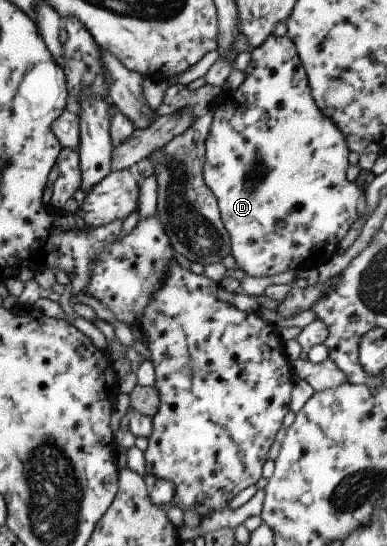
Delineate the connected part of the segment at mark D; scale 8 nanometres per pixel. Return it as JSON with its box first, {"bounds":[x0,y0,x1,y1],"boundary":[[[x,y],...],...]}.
{"bounds":[202,34,367,278],"boundary":[[[270,34],[249,53],[250,61],[242,70],[242,84],[212,102],[212,108],[223,106],[229,113],[216,112],[210,122],[202,178],[216,198],[222,226],[231,239],[230,255],[236,269],[259,278],[288,269],[317,268],[338,253],[340,240],[364,212],[367,206],[364,191],[346,180],[349,152],[346,140],[314,104],[292,40],[286,35]]]}

